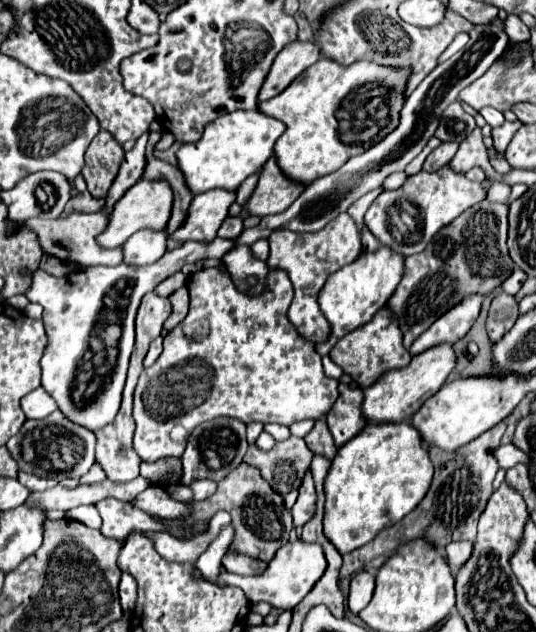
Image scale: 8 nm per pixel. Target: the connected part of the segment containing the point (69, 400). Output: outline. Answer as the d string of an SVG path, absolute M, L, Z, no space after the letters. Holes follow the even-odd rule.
M214 238L212 242L186 242L180 244L174 250L168 250L158 262L146 266L146 268L126 268L126 264L118 266L88 266L76 272L70 272L66 276L52 276L46 270L38 268L32 276L32 284L26 290L26 298L30 302L42 304L44 314L42 322L46 326L48 334L48 346L42 356L42 388L56 400L60 412L72 420L74 424L80 424L92 432L108 426L114 416L120 410L122 402L122 390L126 382L126 370L128 370L128 360L134 348L134 320L142 302L142 296L146 292L152 292L156 284L166 280L168 276L180 272L186 264L196 264L198 260L204 258L218 258L222 260L226 254L226 240L224 238ZM102 312L102 342L106 342L106 352L102 350L92 350L92 336L98 328L98 318Z

